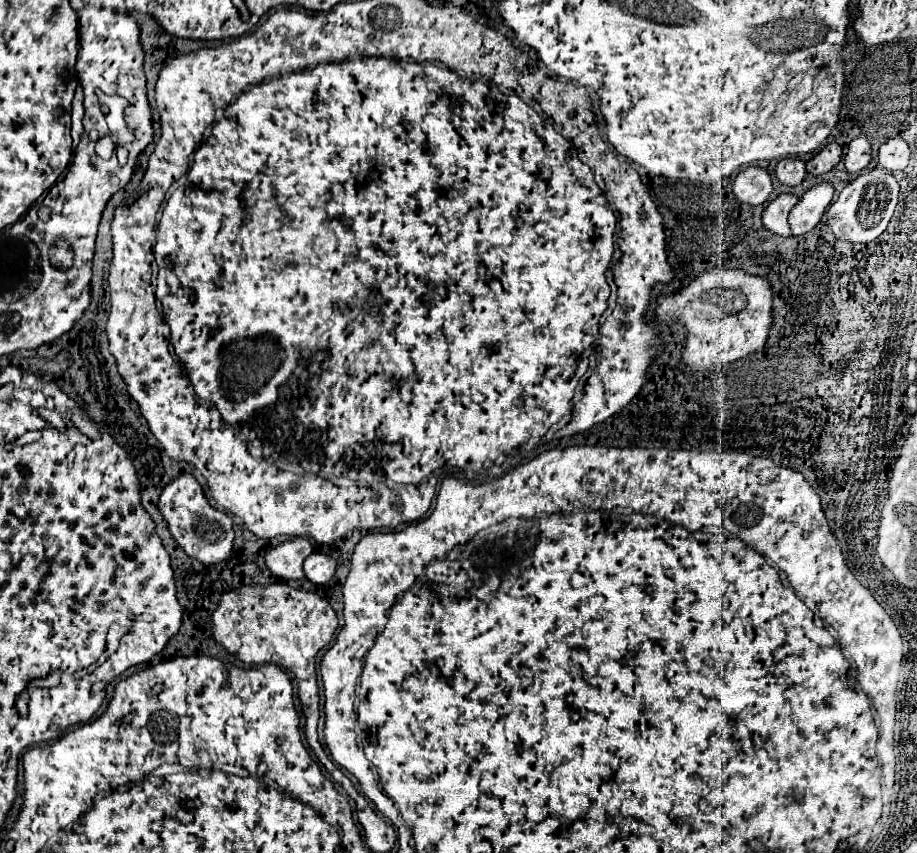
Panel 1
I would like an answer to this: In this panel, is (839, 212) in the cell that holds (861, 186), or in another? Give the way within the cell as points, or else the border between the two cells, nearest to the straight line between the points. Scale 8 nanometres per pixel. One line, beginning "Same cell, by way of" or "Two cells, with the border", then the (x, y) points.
Same cell, by way of (844, 207)

